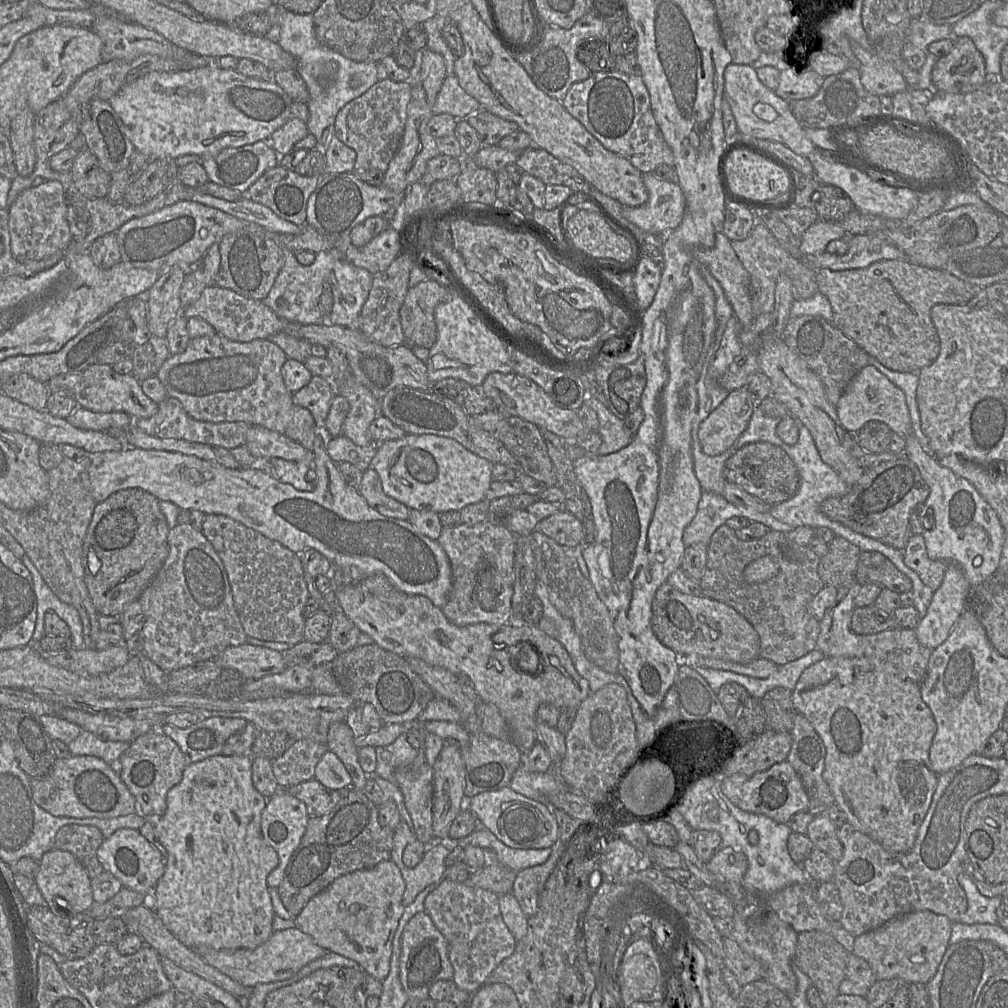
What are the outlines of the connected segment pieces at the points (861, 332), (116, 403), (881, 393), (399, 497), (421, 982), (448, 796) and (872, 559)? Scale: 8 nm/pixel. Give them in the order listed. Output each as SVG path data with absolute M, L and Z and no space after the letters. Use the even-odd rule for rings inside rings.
M907 259L879 260L865 268L846 270L816 270L819 292L827 297L833 311L833 324L854 340L868 355L890 370L917 373L931 365L939 355L940 340L931 319L931 308L936 304L964 305L982 287L974 286L943 269L928 268Z
M92 364L81 372L81 378L74 387L76 403L97 413L123 412L134 419L150 418L156 414L158 404L143 392L140 382L131 374L118 374L110 365Z
M872 365L863 367L856 374L835 407L841 424L849 433L856 434L869 421L880 421L903 438L912 434L905 394Z
M406 434L376 448L371 468L379 475L384 493L409 509L436 513L461 511L467 505L483 501L493 480L493 463L451 438Z
M425 911L415 914L406 924L401 938L399 978L406 995L419 1001L426 999L435 982L451 980L453 975L447 940Z
M445 742L433 765L434 839L449 837L453 820L466 806L464 794L466 768L459 746Z
M863 551L856 570L856 582L860 585L875 583L899 595L912 590L912 581L885 555L876 551Z

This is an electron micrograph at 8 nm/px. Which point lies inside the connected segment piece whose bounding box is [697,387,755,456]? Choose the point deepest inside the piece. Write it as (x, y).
(719, 431)

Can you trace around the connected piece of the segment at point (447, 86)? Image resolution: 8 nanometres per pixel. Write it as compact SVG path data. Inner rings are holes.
M455 75L446 76L433 107L435 114L451 114L460 120L467 119L480 109L480 103L459 85Z

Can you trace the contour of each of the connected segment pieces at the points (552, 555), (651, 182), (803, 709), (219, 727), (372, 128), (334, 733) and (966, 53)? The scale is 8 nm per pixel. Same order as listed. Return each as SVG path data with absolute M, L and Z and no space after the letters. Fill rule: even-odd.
M533 531L530 535L535 558L536 577L547 589L550 602L563 617L572 622L574 630L581 641L586 658L605 672L617 673L619 664L618 636L614 629L609 610L599 599L589 579L586 579L582 575L574 556L573 548L560 545L539 531Z
M653 172L642 174L648 200L637 207L622 206L622 215L645 232L666 235L682 221L685 197L676 183L661 179Z
M824 657L803 671L792 691L792 701L798 713L803 714L816 730L826 748L823 778L834 796L834 802L846 814L846 821L856 830L868 835L891 853L905 854L914 846L919 827L930 807L938 775L929 761L930 747L936 733L936 722L932 711L921 697L919 683L909 680L899 669L888 661L869 657Z
M211 716L188 728L166 723L159 730L178 744L191 763L220 755L226 741L246 726L243 718Z
M390 78L379 80L338 112L334 125L335 135L356 152L354 171L387 171L404 133L411 90L410 81L395 82Z
M346 721L333 723L327 736L328 749L334 752L342 761L352 778L352 786L363 791L367 774L363 771L358 760L358 748L355 738Z
M954 38L950 52L938 58L932 70L934 91L960 94L979 89L988 81L985 60L971 38Z

